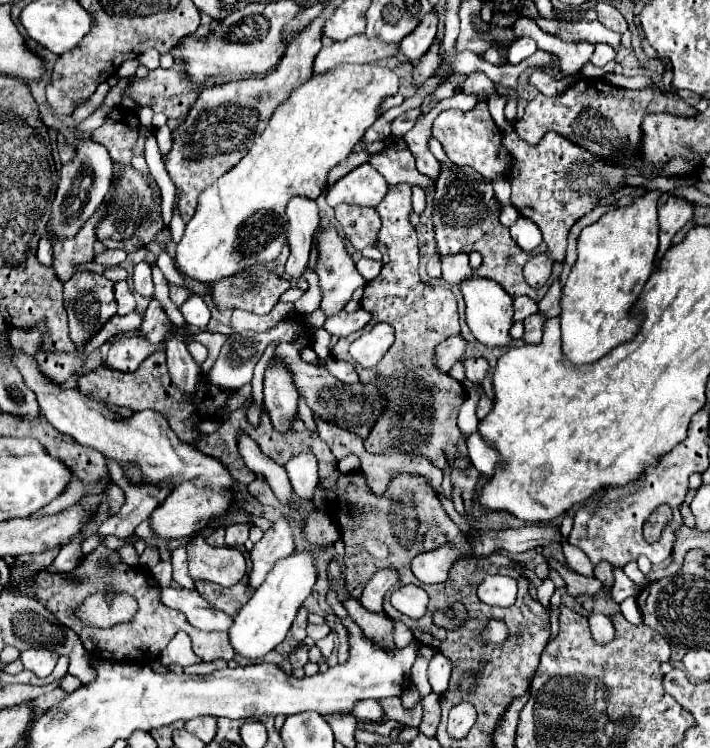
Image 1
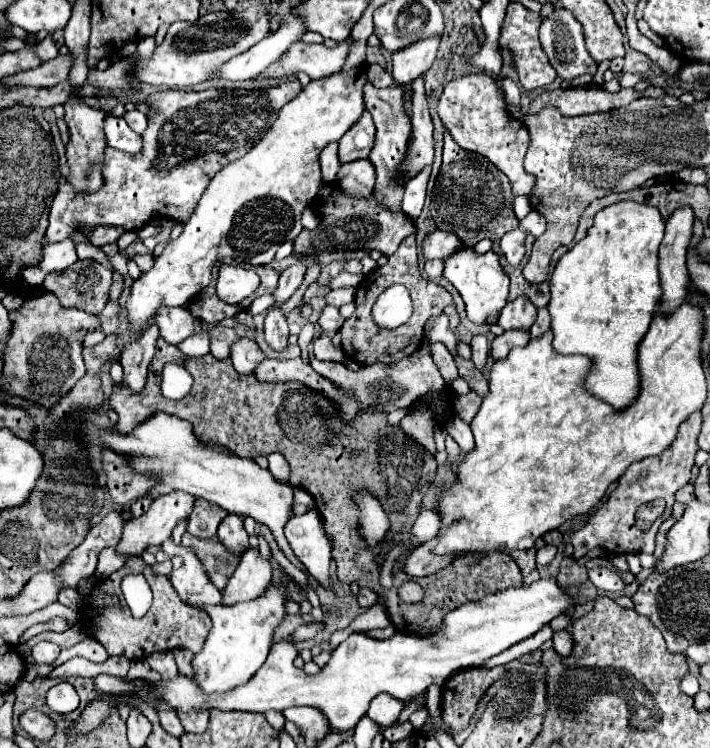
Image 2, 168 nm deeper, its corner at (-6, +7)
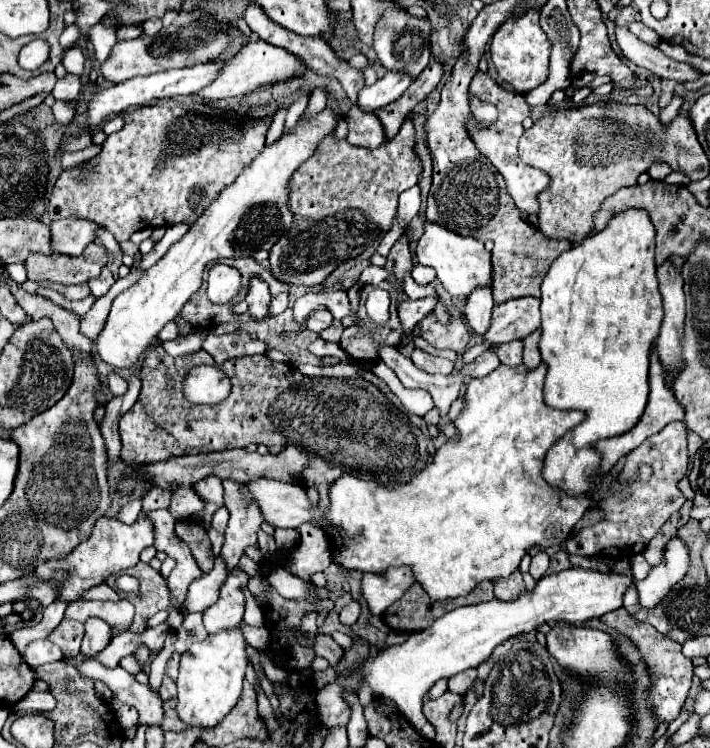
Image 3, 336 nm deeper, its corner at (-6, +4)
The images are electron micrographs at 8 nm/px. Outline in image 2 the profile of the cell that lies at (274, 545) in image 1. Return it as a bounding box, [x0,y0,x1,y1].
[223,549,273,605]

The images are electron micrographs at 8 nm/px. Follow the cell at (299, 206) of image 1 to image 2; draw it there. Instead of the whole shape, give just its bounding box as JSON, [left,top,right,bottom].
[275,259,305,303]

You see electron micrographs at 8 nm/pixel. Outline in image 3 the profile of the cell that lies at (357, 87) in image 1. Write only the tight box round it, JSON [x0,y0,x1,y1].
[95,106,341,368]

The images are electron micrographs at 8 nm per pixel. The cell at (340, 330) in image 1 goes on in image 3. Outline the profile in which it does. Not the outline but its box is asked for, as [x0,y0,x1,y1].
[307,310,333,332]

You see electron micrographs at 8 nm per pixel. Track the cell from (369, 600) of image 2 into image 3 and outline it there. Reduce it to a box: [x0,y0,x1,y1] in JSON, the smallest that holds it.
[339,600,361,626]

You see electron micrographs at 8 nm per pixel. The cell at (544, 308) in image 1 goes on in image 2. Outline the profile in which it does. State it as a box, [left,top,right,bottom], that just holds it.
[531,307,551,337]

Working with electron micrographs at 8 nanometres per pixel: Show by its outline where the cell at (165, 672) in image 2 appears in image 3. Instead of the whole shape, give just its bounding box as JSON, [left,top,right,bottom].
[159,676,177,701]

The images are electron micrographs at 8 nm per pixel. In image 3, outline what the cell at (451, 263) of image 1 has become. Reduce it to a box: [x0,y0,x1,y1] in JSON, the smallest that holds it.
[269,120,421,286]

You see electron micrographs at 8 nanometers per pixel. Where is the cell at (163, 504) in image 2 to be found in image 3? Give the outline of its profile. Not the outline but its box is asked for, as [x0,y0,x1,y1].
[25,516,153,602]

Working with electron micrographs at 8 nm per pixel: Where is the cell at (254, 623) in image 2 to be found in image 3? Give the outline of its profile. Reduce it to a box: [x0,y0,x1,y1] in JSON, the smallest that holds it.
[177,626,249,728]

